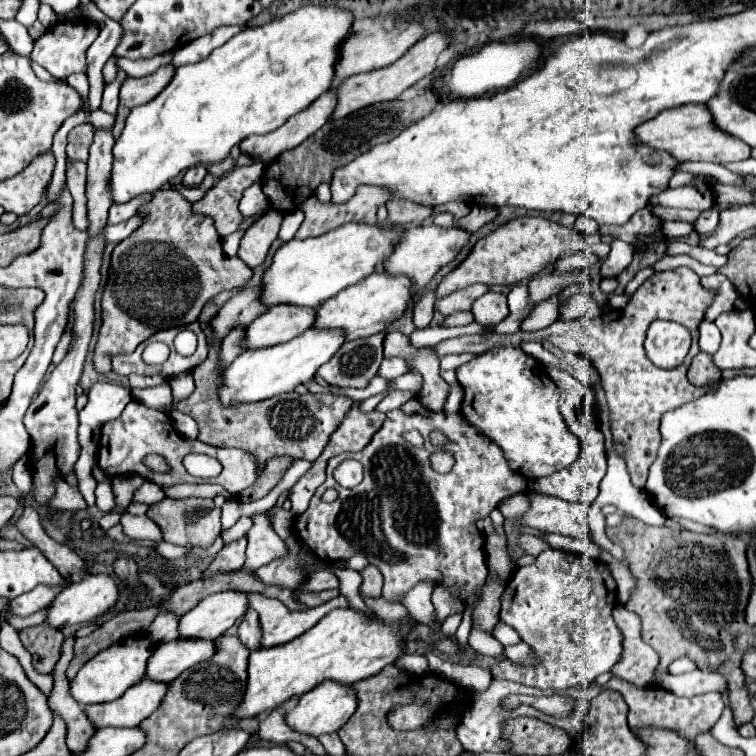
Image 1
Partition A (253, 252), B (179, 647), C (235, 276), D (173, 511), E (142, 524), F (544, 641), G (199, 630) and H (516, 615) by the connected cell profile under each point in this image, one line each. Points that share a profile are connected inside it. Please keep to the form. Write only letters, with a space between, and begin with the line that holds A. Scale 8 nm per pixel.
A
B
C
D
E
F H
G

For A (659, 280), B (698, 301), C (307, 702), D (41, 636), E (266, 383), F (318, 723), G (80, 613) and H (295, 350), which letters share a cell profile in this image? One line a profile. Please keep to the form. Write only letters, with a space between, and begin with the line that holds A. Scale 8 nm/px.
A B
C F
D
E H
G

